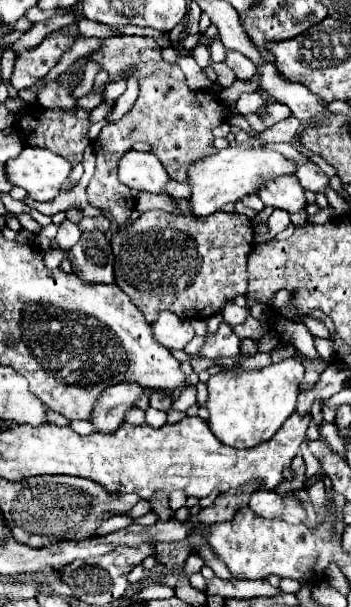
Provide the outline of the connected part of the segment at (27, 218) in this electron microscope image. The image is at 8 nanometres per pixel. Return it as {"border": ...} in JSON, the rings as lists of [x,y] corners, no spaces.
{"border":[[[22,212],[22,214],[16,214],[16,218],[18,218],[18,222],[22,224],[22,228],[26,228],[26,230],[30,230],[30,232],[34,232],[34,234],[38,234],[40,232],[40,224],[30,216],[30,214],[26,214],[26,212]]]}

